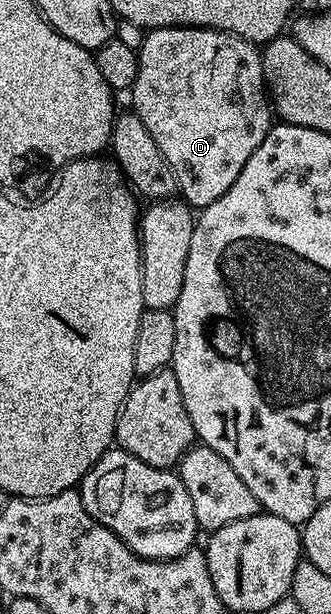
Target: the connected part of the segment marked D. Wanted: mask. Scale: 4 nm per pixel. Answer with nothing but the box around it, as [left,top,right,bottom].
[128,27,272,209]

